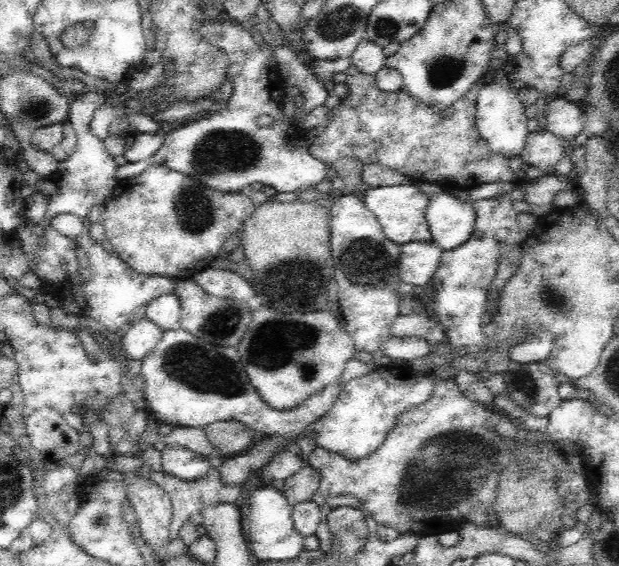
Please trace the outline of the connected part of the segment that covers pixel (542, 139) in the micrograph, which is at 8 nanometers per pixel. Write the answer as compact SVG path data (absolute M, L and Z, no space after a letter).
M543 129L528 134L519 156L530 166L537 166L541 172L553 175L555 164L565 156L567 146L572 150L577 146L575 144L574 140L566 141Z

